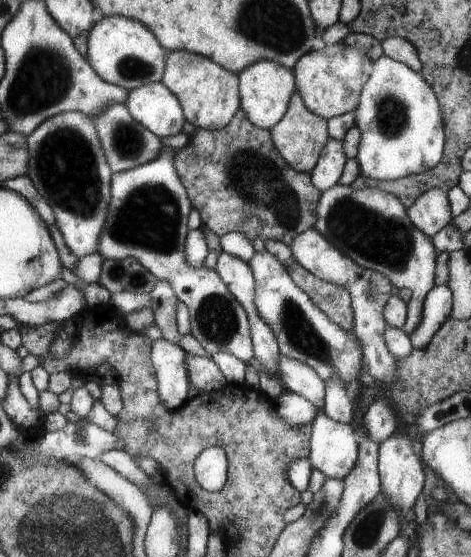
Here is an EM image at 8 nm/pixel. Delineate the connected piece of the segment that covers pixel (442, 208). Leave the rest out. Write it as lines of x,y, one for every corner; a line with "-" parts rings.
436,187
422,193
407,207
410,221
425,235
433,237
452,221
451,206
447,192

